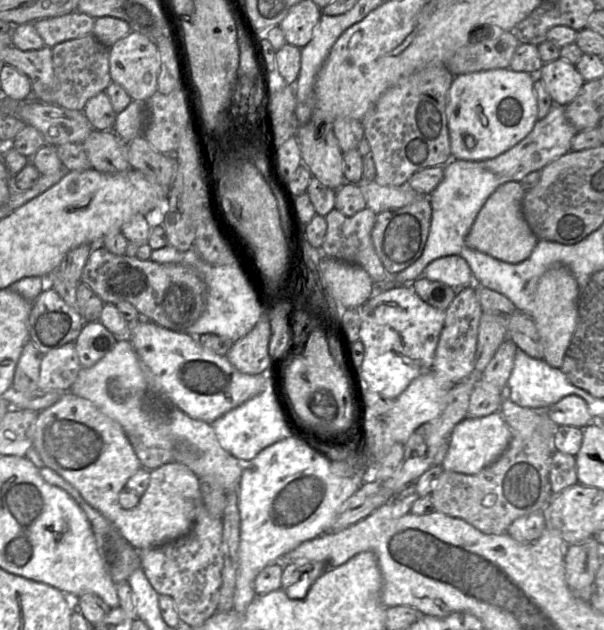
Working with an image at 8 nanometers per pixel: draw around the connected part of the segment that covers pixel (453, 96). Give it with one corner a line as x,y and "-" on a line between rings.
510,68
492,69
478,72
471,72
467,74
461,74
454,77
451,86
447,92
447,104
446,104
446,118
447,127
449,132
450,151
452,159
468,160
468,161
481,161
490,158
494,158
508,149
512,148
519,141
521,141
533,128
537,117
537,102
534,93
533,82
537,75
532,75
528,72
516,72

